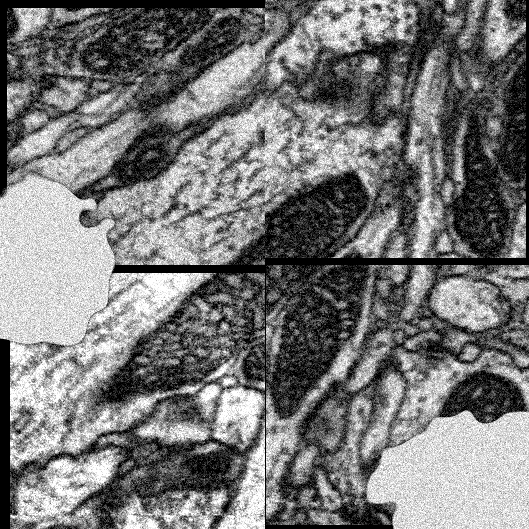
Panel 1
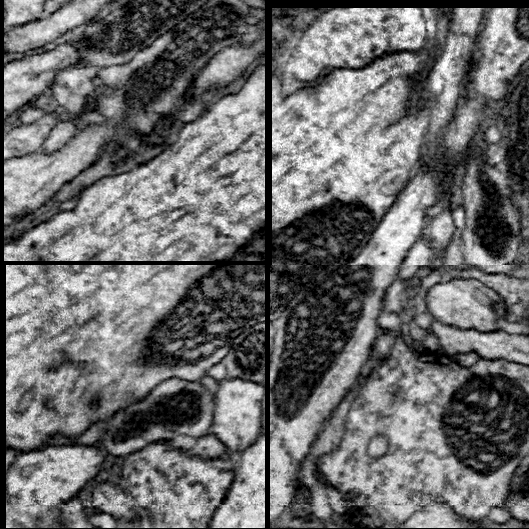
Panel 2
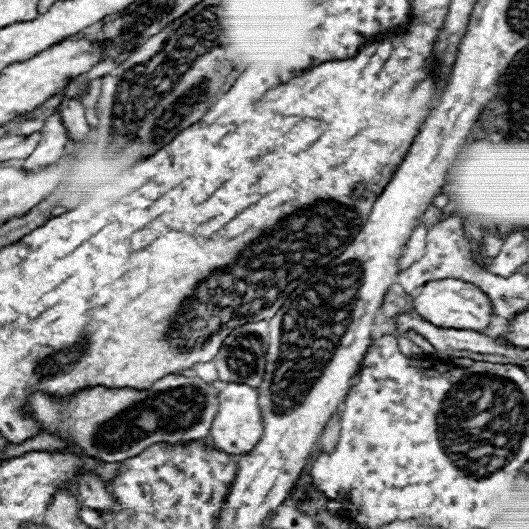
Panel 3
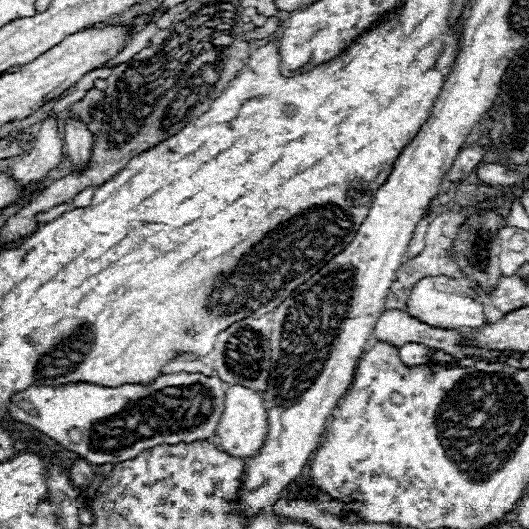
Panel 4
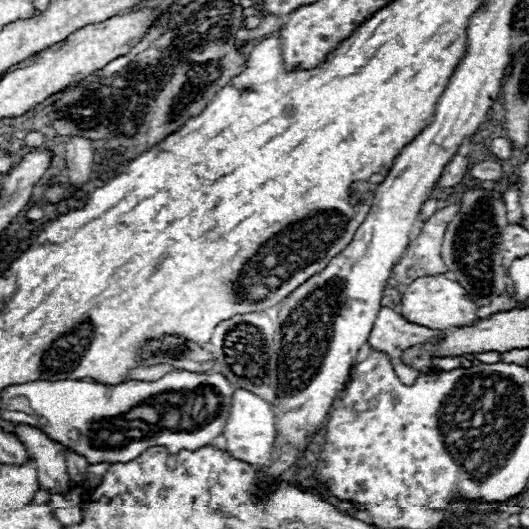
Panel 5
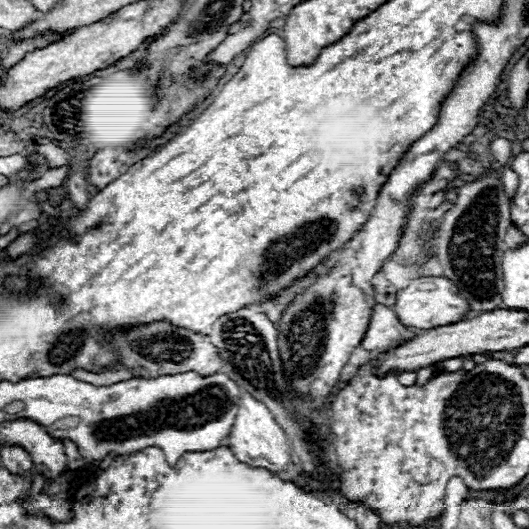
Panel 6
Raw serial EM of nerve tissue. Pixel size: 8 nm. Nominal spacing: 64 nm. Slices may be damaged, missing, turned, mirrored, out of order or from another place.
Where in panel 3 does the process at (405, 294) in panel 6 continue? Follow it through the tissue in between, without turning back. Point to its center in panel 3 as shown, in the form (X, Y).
(455, 303)

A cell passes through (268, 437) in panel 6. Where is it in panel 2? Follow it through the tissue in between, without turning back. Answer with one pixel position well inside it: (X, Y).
(237, 419)

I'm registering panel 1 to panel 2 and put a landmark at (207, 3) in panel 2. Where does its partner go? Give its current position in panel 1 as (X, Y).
(210, 14)

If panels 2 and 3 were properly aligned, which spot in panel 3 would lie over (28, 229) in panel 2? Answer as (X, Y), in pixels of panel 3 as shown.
(24, 233)

